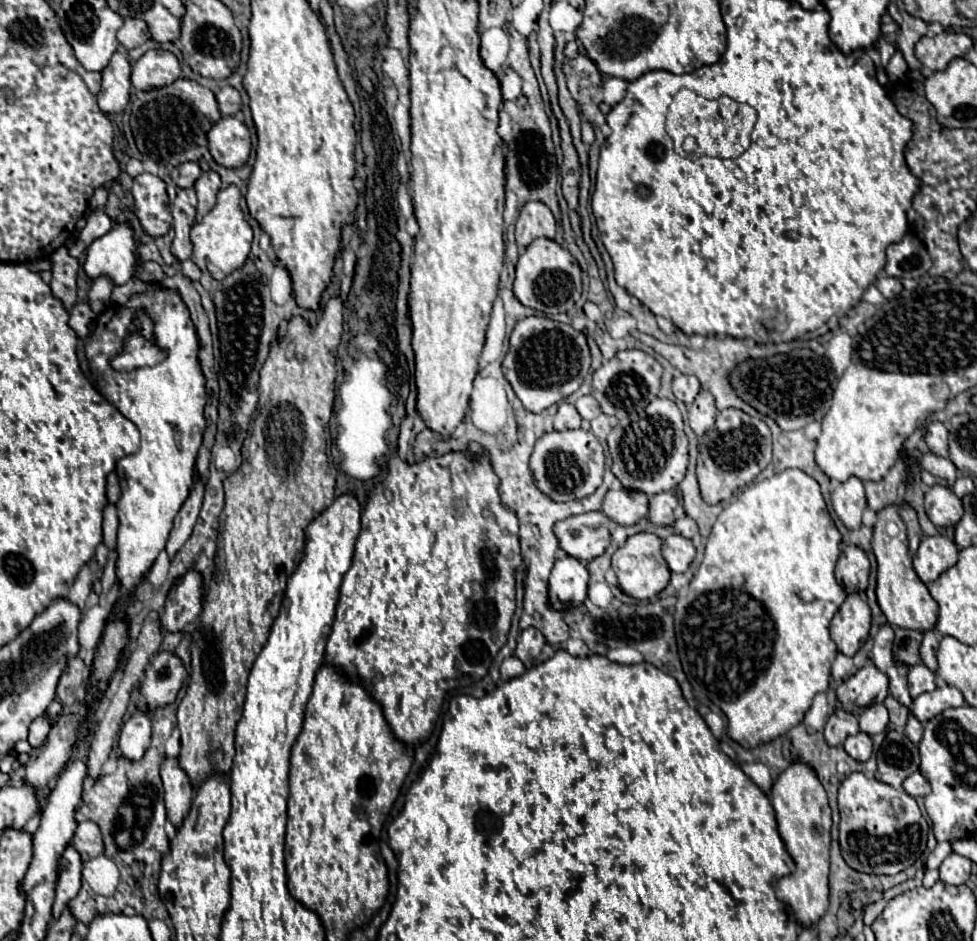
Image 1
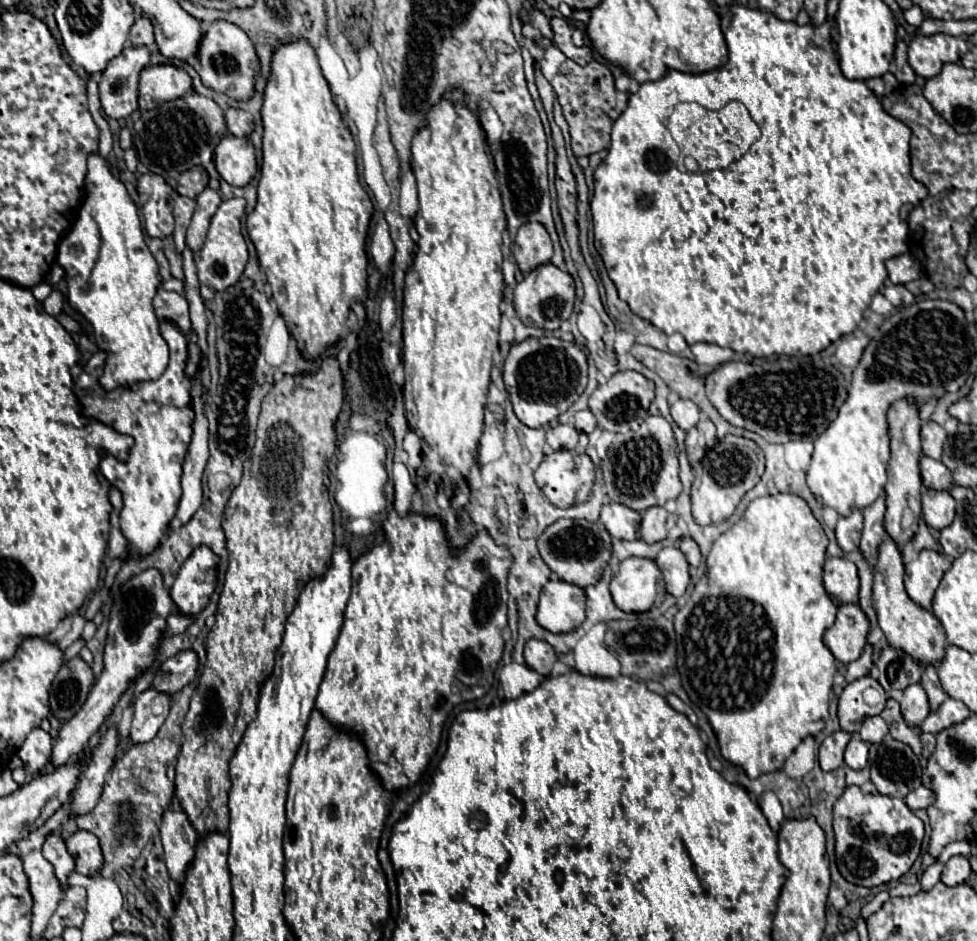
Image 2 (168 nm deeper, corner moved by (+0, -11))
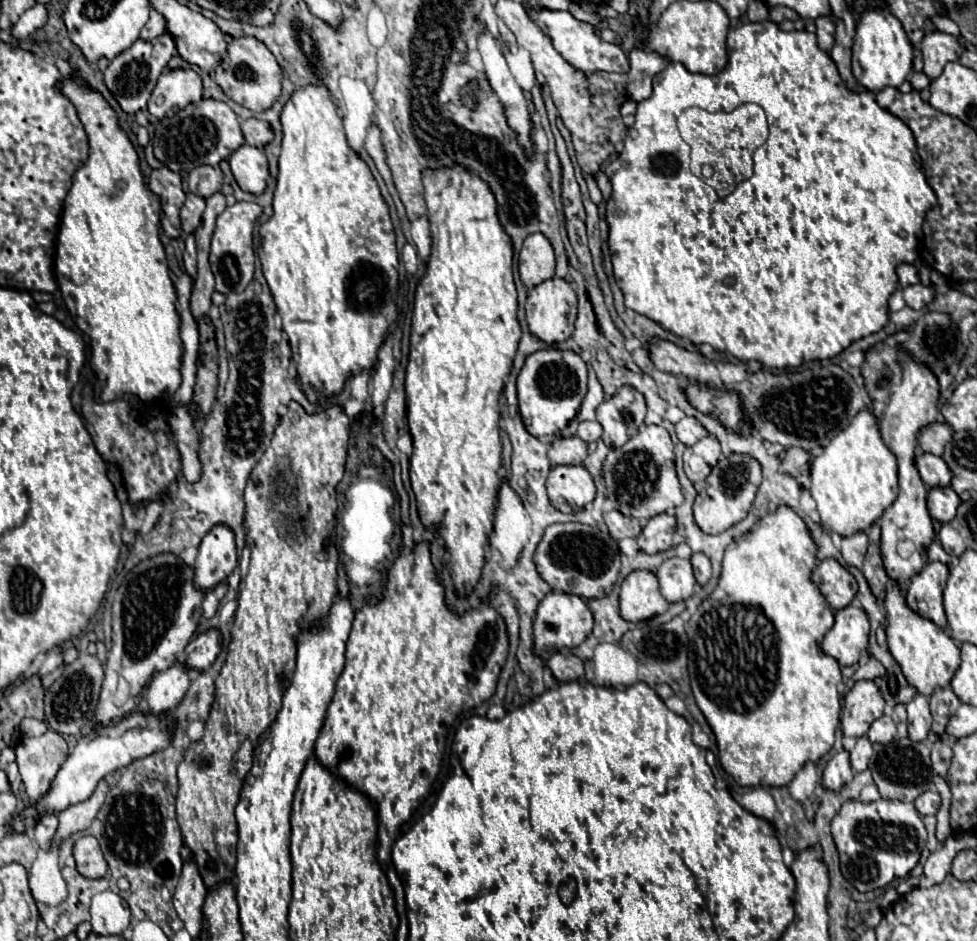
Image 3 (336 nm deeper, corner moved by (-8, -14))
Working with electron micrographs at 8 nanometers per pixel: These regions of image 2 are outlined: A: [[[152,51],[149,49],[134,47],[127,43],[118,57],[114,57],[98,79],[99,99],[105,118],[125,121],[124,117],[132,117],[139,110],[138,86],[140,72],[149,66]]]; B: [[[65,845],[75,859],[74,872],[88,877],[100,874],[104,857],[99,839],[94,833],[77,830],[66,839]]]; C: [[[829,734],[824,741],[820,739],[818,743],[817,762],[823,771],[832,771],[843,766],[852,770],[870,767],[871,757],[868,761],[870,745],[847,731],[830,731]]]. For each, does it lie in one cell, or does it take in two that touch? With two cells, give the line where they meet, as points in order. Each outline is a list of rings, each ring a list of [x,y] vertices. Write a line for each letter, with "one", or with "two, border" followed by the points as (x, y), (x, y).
A: one
B: one
C: two, border (855, 736), (845, 747), (843, 753), (845, 765)

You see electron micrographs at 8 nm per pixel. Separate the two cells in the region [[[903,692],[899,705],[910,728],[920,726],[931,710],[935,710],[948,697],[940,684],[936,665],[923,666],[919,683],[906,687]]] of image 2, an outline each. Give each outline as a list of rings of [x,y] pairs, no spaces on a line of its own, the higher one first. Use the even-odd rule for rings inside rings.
[[[936,665],[923,666],[923,674],[919,684],[931,700],[931,710],[935,710],[948,697],[940,684]]]
[[[914,683],[903,690],[904,696],[900,701],[902,715],[910,728],[920,726],[931,712],[931,700],[919,683]]]

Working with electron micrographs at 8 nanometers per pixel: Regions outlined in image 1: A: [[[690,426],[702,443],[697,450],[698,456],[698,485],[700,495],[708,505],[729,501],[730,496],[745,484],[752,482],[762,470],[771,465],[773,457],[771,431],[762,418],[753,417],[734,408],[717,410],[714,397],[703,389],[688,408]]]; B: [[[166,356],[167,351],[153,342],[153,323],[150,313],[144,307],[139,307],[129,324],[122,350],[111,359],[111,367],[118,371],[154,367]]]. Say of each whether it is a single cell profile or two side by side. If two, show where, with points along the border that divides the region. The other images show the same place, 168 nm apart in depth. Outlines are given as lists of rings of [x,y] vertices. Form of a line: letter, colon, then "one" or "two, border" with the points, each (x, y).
A: two, border (719, 411), (715, 415), (714, 423), (703, 434), (703, 437)
B: one

